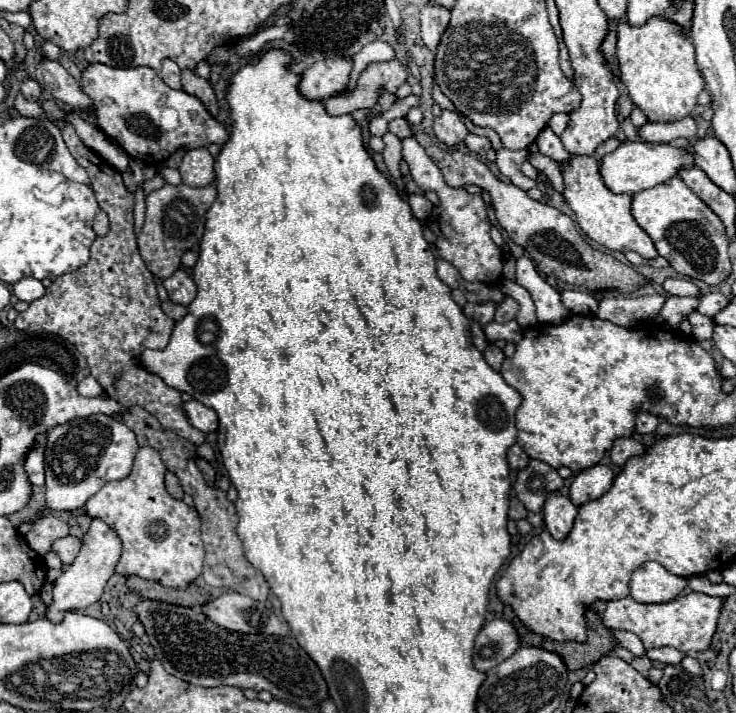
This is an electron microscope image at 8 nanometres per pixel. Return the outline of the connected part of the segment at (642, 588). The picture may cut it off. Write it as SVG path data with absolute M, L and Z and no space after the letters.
M658 562L642 564L630 580L630 594L636 602L670 602L686 588L686 578L670 574Z

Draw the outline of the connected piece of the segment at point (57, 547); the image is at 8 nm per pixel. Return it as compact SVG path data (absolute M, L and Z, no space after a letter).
M64 536L64 538L58 538L54 544L52 544L52 550L60 556L60 560L64 564L72 564L74 558L78 556L82 548L82 540L76 538L76 536Z

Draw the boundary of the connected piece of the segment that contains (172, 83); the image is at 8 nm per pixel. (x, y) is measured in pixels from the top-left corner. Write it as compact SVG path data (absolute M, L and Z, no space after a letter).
M168 58L162 62L160 78L164 80L164 84L168 84L168 86L174 88L174 90L180 90L180 88L182 88L182 86L180 86L180 68L178 68L176 62L172 62L172 60L168 60Z

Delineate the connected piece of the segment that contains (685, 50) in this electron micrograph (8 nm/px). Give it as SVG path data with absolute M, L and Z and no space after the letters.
M652 16L644 26L632 26L622 20L616 30L618 30L616 58L620 66L620 80L626 86L632 102L646 112L650 122L668 122L688 116L696 106L698 94L704 90L704 78L696 68L694 44L690 42L686 30L666 16Z

